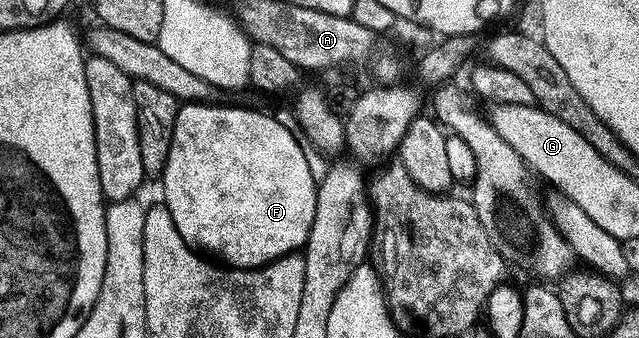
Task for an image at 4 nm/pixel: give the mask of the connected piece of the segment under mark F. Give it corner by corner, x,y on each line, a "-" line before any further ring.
205,102
202,104
185,103
181,107
178,114
178,122
174,126
170,158
162,177
162,183
164,183
164,197
162,197
162,200
174,218
174,226
178,226
178,234
182,234
184,241
193,250
201,254
207,254
209,257
217,256
217,258
212,258
223,262
233,270
250,272
253,268
265,268
268,264
281,260
283,256
290,256
307,249
308,239
314,230
318,178
310,170
308,152
306,148
303,148
296,141
297,133
295,131
292,133
286,125
279,124
274,117
267,116
264,112
251,112
248,108
219,108
218,105
219,103
216,102

